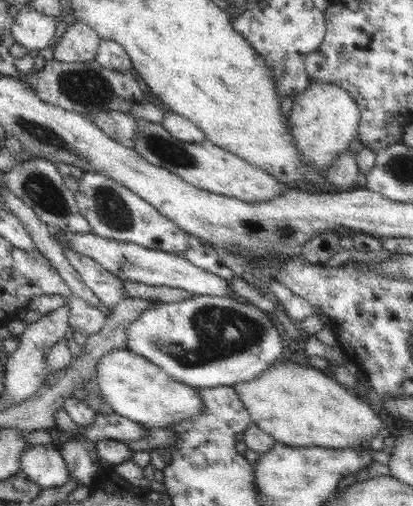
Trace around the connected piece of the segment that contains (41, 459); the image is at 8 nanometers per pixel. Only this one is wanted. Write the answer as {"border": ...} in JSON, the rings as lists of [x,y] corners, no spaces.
{"border":[[[27,445],[21,453],[21,471],[42,489],[55,488],[71,480],[57,445]]]}

